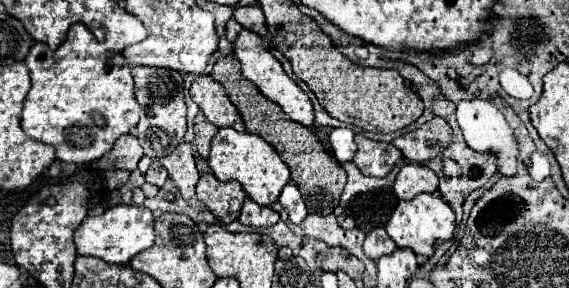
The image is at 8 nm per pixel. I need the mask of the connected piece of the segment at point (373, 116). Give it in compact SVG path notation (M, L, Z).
M335 45L291 47L291 51L287 51L287 59L293 65L293 73L309 85L331 117L353 123L363 131L393 133L415 123L423 113L421 97L405 83L399 71L355 65Z

